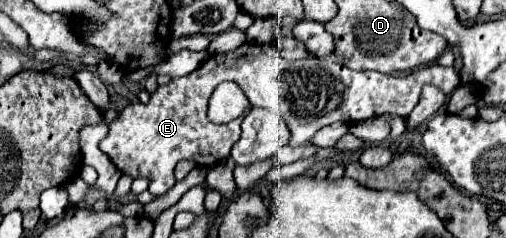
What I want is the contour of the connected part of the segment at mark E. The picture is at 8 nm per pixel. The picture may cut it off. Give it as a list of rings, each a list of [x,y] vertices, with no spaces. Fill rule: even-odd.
[[[244,43],[234,51],[208,57],[194,73],[160,85],[144,105],[144,113],[140,101],[128,103],[110,123],[110,133],[100,143],[100,149],[124,175],[130,175],[132,179],[144,177],[150,181],[150,193],[164,195],[172,187],[172,171],[178,161],[190,159],[196,165],[210,169],[226,159],[232,145],[240,139],[244,115],[224,124],[212,123],[206,117],[210,89],[222,81],[238,83],[252,107],[268,107],[280,115],[290,129],[290,147],[308,147],[312,145],[316,131],[336,121],[356,123],[384,113],[406,117],[418,105],[424,85],[434,85],[450,95],[456,89],[458,77],[452,67],[442,67],[438,63],[420,67],[404,77],[378,71],[362,73],[352,71],[330,57],[288,61],[274,43],[272,47]]]

